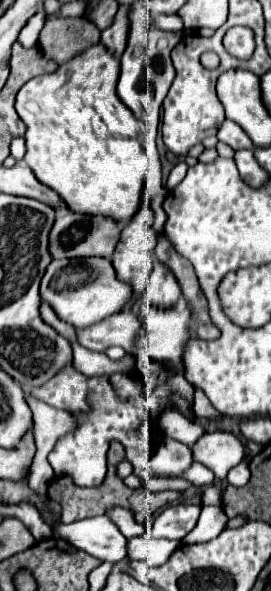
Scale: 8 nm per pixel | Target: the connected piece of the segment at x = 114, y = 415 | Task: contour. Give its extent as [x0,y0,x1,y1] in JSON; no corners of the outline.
[49,376,160,486]

